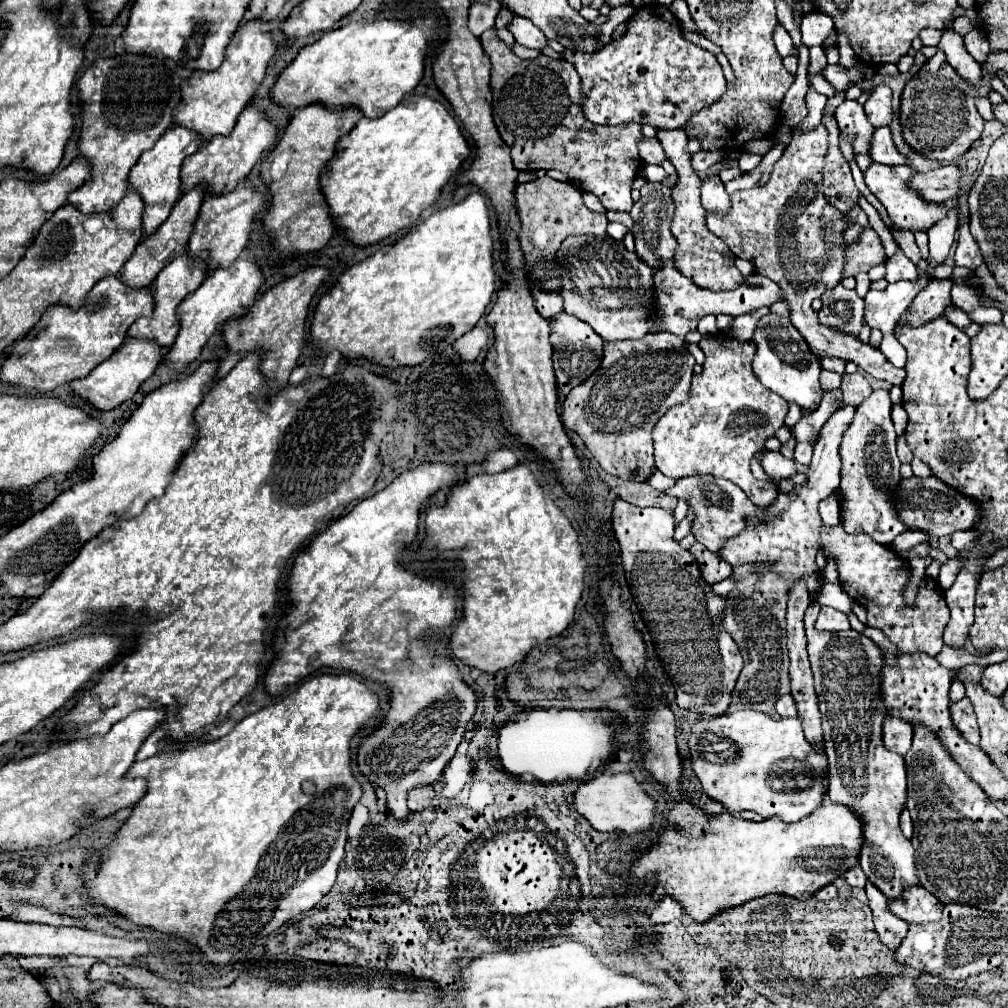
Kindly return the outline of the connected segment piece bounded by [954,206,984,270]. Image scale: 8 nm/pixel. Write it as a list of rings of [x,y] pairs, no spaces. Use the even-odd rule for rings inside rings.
[[[954,206],[954,210],[958,212],[958,222],[960,222],[958,224],[958,244],[956,244],[956,266],[966,266],[966,268],[976,270],[984,262],[982,254],[968,230],[968,220],[964,220],[962,208]]]

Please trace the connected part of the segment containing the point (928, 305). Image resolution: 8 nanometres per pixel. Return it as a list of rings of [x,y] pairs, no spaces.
[[[932,280],[914,298],[914,304],[910,304],[910,308],[906,310],[906,320],[912,326],[918,326],[936,316],[942,316],[946,306],[952,304],[950,288],[952,288],[952,280]]]

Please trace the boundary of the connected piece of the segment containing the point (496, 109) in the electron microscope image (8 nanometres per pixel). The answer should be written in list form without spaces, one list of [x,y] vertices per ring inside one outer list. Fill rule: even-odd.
[[[496,28],[486,30],[480,36],[482,48],[492,62],[492,112],[494,124],[502,140],[512,150],[512,162],[516,170],[560,170],[568,180],[582,192],[592,192],[600,198],[606,210],[630,212],[632,208],[632,182],[642,168],[642,158],[638,152],[638,142],[642,142],[642,124],[622,124],[622,126],[600,126],[582,114],[582,82],[574,66],[566,60],[552,60],[542,56],[540,60],[518,58],[496,34]]]

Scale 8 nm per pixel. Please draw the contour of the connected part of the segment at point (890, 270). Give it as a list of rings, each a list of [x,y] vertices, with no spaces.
[[[896,250],[894,256],[888,258],[886,262],[886,280],[888,282],[900,282],[900,280],[916,280],[918,278],[918,270],[914,263],[912,263],[900,250]]]

